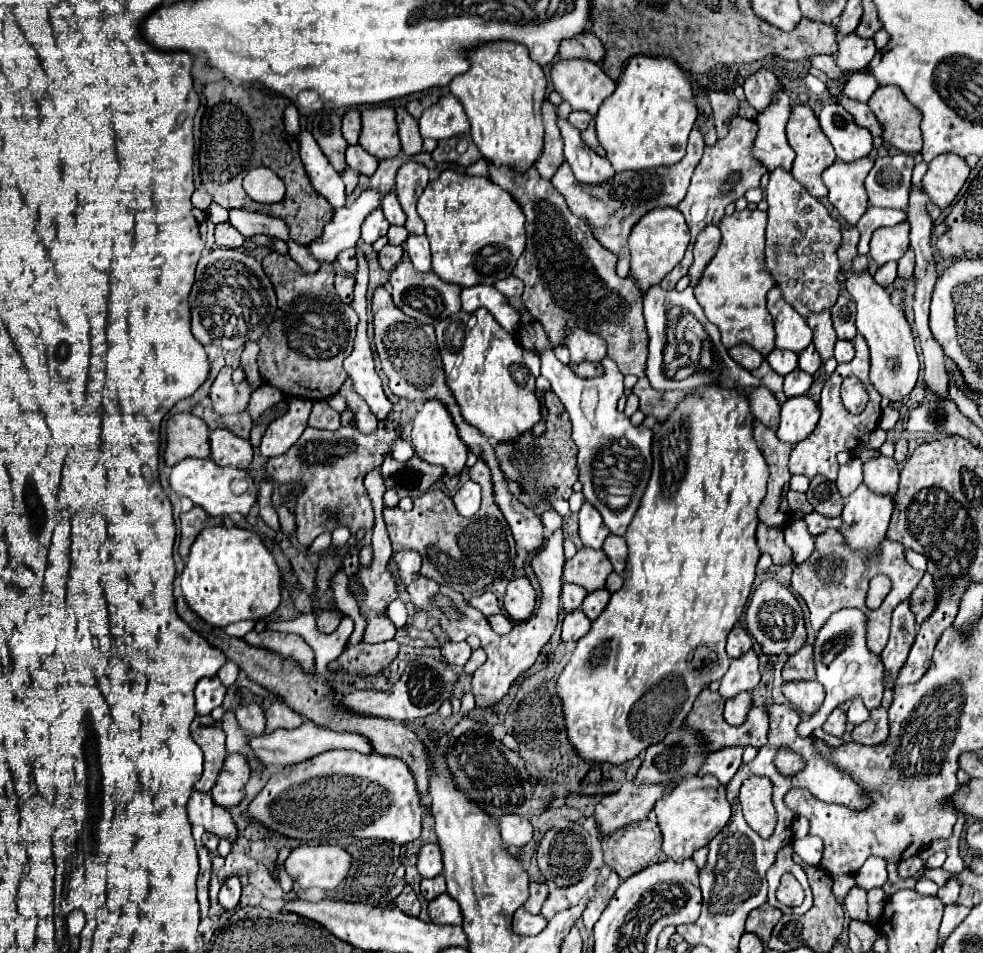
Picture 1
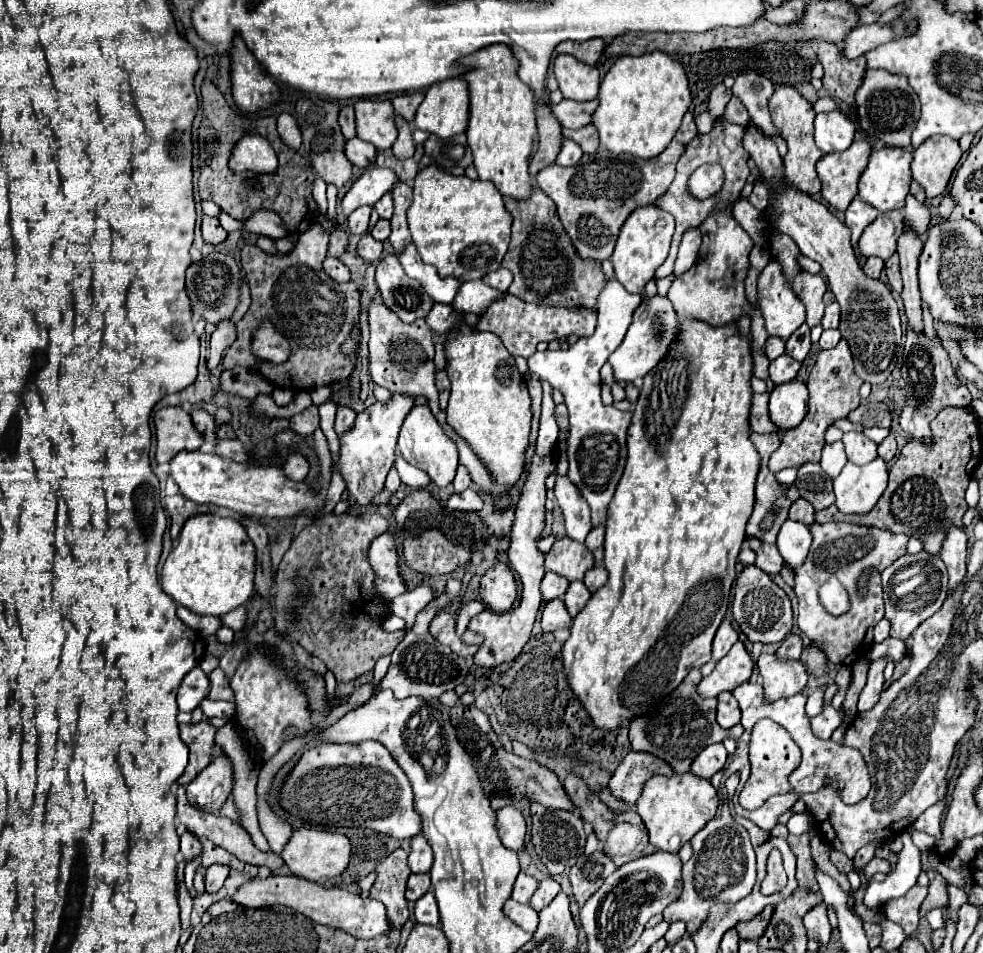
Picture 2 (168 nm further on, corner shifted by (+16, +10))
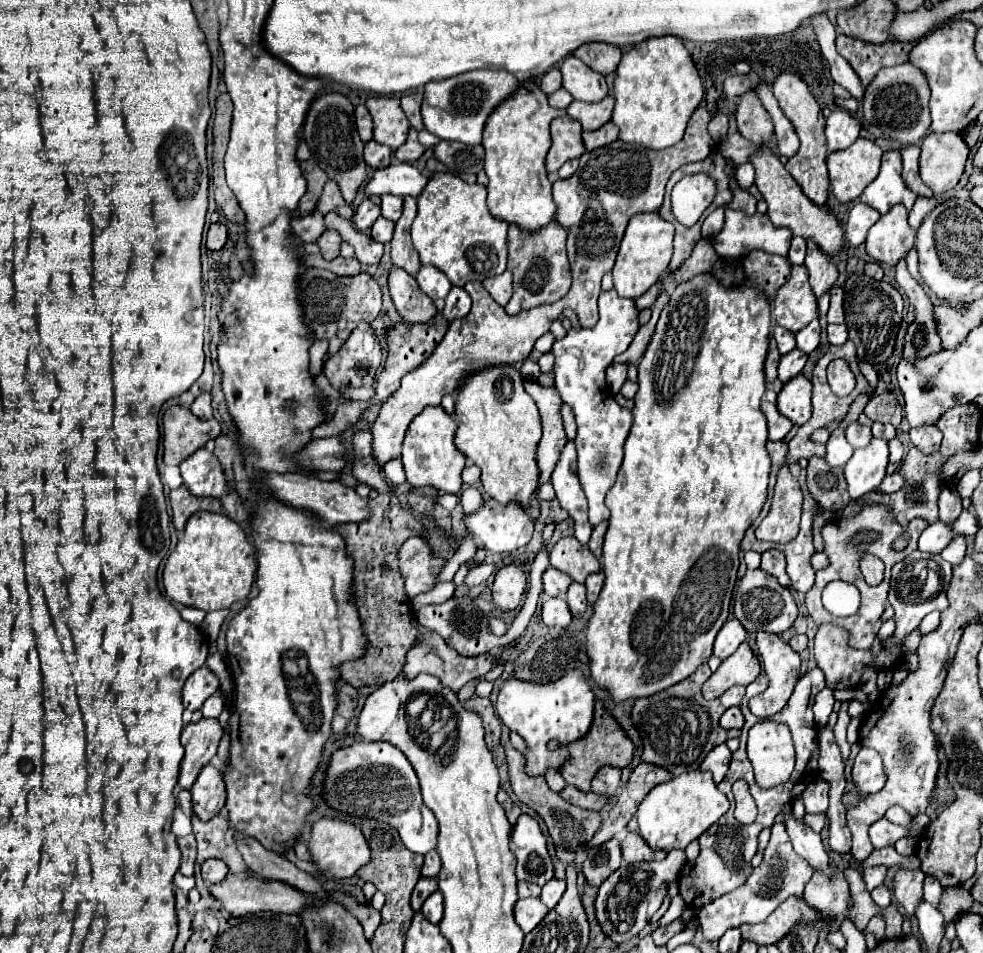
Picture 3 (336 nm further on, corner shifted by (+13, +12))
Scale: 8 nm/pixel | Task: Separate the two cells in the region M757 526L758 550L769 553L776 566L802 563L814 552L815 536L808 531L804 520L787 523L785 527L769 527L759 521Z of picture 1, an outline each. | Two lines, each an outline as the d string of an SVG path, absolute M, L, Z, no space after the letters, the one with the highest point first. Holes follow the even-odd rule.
M796 520L795 523L787 523L784 527L785 543L792 550L791 562L799 564L814 552L814 538L808 531L804 520Z
M758 522L756 540L761 553L769 553L774 565L783 566L791 562L792 550L785 543L784 527L769 527L764 522Z

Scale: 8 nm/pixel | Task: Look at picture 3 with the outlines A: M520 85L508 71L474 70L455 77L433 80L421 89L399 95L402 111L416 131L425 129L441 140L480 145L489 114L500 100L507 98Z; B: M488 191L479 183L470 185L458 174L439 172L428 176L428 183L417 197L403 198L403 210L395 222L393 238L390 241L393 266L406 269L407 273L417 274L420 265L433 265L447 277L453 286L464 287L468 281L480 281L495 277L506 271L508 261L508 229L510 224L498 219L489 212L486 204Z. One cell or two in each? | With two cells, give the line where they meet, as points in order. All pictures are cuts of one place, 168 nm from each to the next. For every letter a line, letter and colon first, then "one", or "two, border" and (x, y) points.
A: two, border (422, 91), (420, 115), (424, 128)
B: two, border (416, 197), (416, 214), (410, 224), (409, 234), (421, 263)

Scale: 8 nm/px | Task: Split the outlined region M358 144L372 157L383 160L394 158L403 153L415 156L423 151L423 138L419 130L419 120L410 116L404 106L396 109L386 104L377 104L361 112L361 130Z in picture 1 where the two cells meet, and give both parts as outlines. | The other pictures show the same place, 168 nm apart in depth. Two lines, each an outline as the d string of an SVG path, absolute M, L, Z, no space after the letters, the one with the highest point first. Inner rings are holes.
M377 104L361 112L358 144L372 157L383 160L401 154L396 112L386 104Z
M404 106L397 107L396 121L401 141L401 152L406 156L415 156L423 151L423 138L419 130L419 120L410 116Z

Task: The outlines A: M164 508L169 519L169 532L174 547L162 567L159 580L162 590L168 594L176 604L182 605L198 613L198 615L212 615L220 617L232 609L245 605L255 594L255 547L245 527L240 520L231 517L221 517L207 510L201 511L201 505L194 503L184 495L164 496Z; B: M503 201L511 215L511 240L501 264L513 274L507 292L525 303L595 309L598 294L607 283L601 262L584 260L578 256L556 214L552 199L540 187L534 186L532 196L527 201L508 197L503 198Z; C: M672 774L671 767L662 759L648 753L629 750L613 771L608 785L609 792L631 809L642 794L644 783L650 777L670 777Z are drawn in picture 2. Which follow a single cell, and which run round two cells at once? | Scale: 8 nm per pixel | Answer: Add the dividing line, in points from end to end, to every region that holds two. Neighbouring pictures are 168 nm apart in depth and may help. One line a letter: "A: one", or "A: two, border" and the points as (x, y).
A: two, border (200, 510), (183, 524), (174, 544)
B: one
C: one

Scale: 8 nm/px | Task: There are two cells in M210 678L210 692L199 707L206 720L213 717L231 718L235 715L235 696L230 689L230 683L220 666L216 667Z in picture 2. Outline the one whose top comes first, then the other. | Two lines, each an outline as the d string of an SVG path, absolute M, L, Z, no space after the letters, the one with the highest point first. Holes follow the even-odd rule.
M220 666L216 667L212 673L209 674L210 678L210 692L208 699L223 700L228 702L235 702L233 689L230 689L230 683L224 671Z
M203 699L199 705L206 720L213 717L231 718L235 715L235 702L223 700Z

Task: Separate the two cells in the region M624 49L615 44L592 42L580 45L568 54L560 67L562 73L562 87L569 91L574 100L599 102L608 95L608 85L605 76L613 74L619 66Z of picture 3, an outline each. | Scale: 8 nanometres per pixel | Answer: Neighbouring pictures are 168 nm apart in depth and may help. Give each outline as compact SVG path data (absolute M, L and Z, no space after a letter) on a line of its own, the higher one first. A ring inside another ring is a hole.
M592 42L580 45L572 51L572 55L596 73L606 76L617 70L623 51L624 49L615 44Z
M572 54L562 60L560 73L562 87L573 95L574 100L599 102L608 95L605 76L596 73Z

